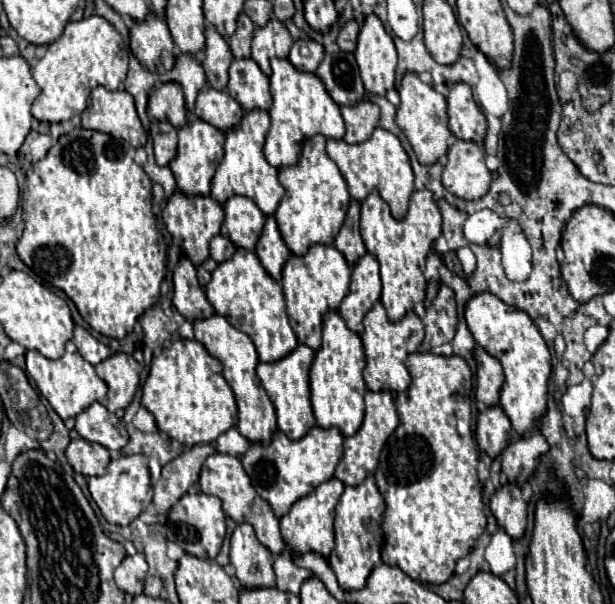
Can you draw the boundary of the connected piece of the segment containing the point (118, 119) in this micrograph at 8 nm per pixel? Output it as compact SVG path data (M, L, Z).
M101 85L95 87L87 109L81 113L81 123L85 129L125 139L133 147L143 147L147 143L133 97L127 91L107 91Z

